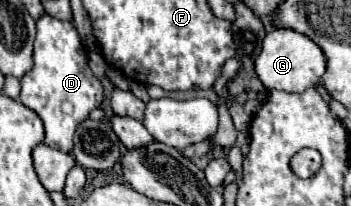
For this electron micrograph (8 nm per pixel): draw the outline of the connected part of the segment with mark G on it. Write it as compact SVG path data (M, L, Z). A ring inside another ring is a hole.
M272 30L266 34L262 52L254 60L254 70L268 90L304 92L306 88L314 88L320 82L320 76L326 70L326 58L308 36L294 30Z

